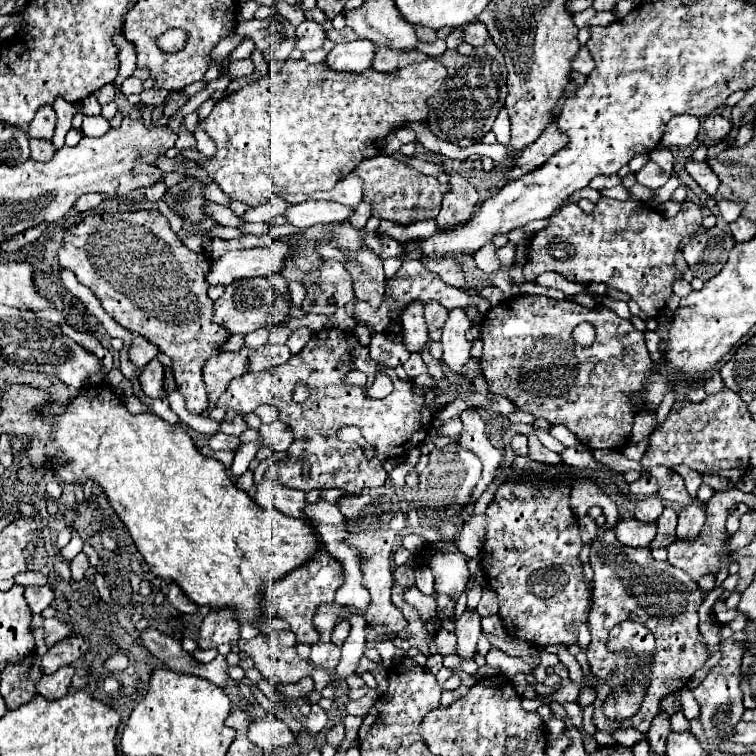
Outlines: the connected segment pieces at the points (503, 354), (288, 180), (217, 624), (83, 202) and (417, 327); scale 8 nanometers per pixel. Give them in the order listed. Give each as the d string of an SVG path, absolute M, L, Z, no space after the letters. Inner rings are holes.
M518 295L518 297L512 297L512 299L506 299L502 301L500 305L492 307L482 323L480 323L480 339L484 343L484 353L480 357L480 369L482 369L482 375L490 387L492 393L498 393L498 395L504 395L508 397L514 405L518 405L520 411L524 413L532 413L536 417L542 417L546 419L550 425L556 425L556 423L562 423L564 427L568 427L584 447L588 449L610 449L610 451L618 451L622 449L626 443L628 443L628 437L630 437L630 431L632 431L632 421L634 421L634 415L632 415L632 407L628 405L630 397L632 395L640 395L642 391L642 381L650 375L650 369L652 369L652 361L650 361L650 355L648 355L648 349L646 349L646 343L644 343L644 333L638 331L628 319L622 319L618 317L614 311L610 311L608 307L596 307L596 309L586 309L578 303L572 303L572 301L556 301L556 299L550 299L550 297L544 297L544 295ZM580 323L590 323L596 331L596 339L592 345L588 347L582 347L574 341L572 337L572 331L574 327L578 327Z
M302 59L288 61L280 75L264 75L214 105L202 127L214 139L218 151L210 161L198 167L206 169L230 199L242 201L250 207L266 203L272 195L286 197L296 193L308 195L314 191L330 191L364 159L382 153L388 133L396 131L406 121L424 121L428 117L426 99L438 93L444 79L446 67L438 59L412 63L392 75L374 69L364 73L336 73L324 63L310 65Z
M220 609L220 611L210 611L202 625L200 625L200 637L198 637L198 647L200 649L216 649L222 643L236 643L240 639L238 627L240 623L232 617L232 609Z
M88 193L88 195L82 195L80 199L76 199L74 209L80 211L80 213L90 211L90 209L96 209L100 205L100 201L102 201L102 197L98 193Z
M412 303L402 317L404 329L404 345L410 353L420 353L424 345L430 341L428 327L424 321L424 307L420 303Z

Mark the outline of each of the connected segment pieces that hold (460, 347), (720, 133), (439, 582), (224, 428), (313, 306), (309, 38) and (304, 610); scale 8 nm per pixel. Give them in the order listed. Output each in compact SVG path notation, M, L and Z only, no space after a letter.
M448 309L448 319L442 329L444 363L456 373L460 373L460 369L470 359L470 343L464 337L470 327L472 325L470 325L464 309Z
M708 115L704 121L702 121L702 129L704 133L714 139L714 141L720 141L724 139L730 131L732 131L732 123L730 119L722 117L722 115Z
M462 553L448 555L432 555L428 559L428 567L434 575L436 593L444 593L450 597L460 597L468 585L468 557Z
M234 417L234 419L224 419L218 425L218 431L222 433L230 433L230 435L240 435L244 429L248 429L248 425L244 423L242 417Z
M326 259L320 269L304 279L306 297L302 301L304 313L332 315L338 307L354 301L352 277L340 261Z
M304 21L296 27L296 49L300 51L314 51L314 49L320 49L322 43L326 41L326 35L324 35L324 29L320 23L314 23L314 21Z
M322 547L314 555L314 561L310 561L310 563L294 569L292 575L288 573L284 579L280 579L272 587L270 595L264 601L266 603L267 613L271 617L275 617L276 614L280 619L288 621L288 625L292 627L298 643L312 645L312 643L318 641L318 633L314 629L312 617L314 617L314 613L316 613L316 609L318 609L320 603L332 603L334 601L334 593L342 585L342 581L344 581L344 575L340 571L340 563L334 561L328 555L328 551Z

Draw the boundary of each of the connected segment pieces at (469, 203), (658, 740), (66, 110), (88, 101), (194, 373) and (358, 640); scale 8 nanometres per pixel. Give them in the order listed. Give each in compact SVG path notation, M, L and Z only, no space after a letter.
M442 163L442 169L446 175L450 175L452 191L444 195L440 215L436 217L436 231L444 231L444 227L456 227L456 223L466 223L478 203L478 191L470 181L456 173L448 163Z
M658 713L652 721L652 727L648 731L648 743L650 743L650 751L654 751L656 755L664 755L666 751L666 737L670 735L670 721L666 713Z
M58 97L56 103L53 103L52 106L57 115L52 143L54 143L56 149L60 149L60 147L64 147L64 137L72 129L72 118L78 111L73 104L66 103L62 97Z
M94 94L89 95L82 101L84 106L83 114L85 116L97 116L101 113L101 106Z
M124 211L88 215L86 219L70 227L58 249L58 259L60 265L76 273L82 285L92 289L92 293L100 299L104 311L118 325L136 335L142 335L172 359L176 387L186 399L188 411L196 415L204 413L208 407L208 397L202 381L202 367L216 351L220 351L218 345L224 343L230 335L224 327L212 323L214 303L208 297L206 273L210 269L210 263L206 255L190 251L170 229L168 219L160 211Z
M362 613L352 615L350 625L352 625L352 631L350 631L350 637L346 639L346 643L342 647L342 659L336 667L338 679L346 679L348 675L354 673L360 657L364 655L364 647L366 647L366 623L364 623Z

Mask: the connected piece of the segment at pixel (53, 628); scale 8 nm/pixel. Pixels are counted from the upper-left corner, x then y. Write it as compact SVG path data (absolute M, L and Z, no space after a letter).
M56 617L52 619L44 619L44 643L48 647L52 647L56 641L70 637L70 627L62 621L58 621Z

